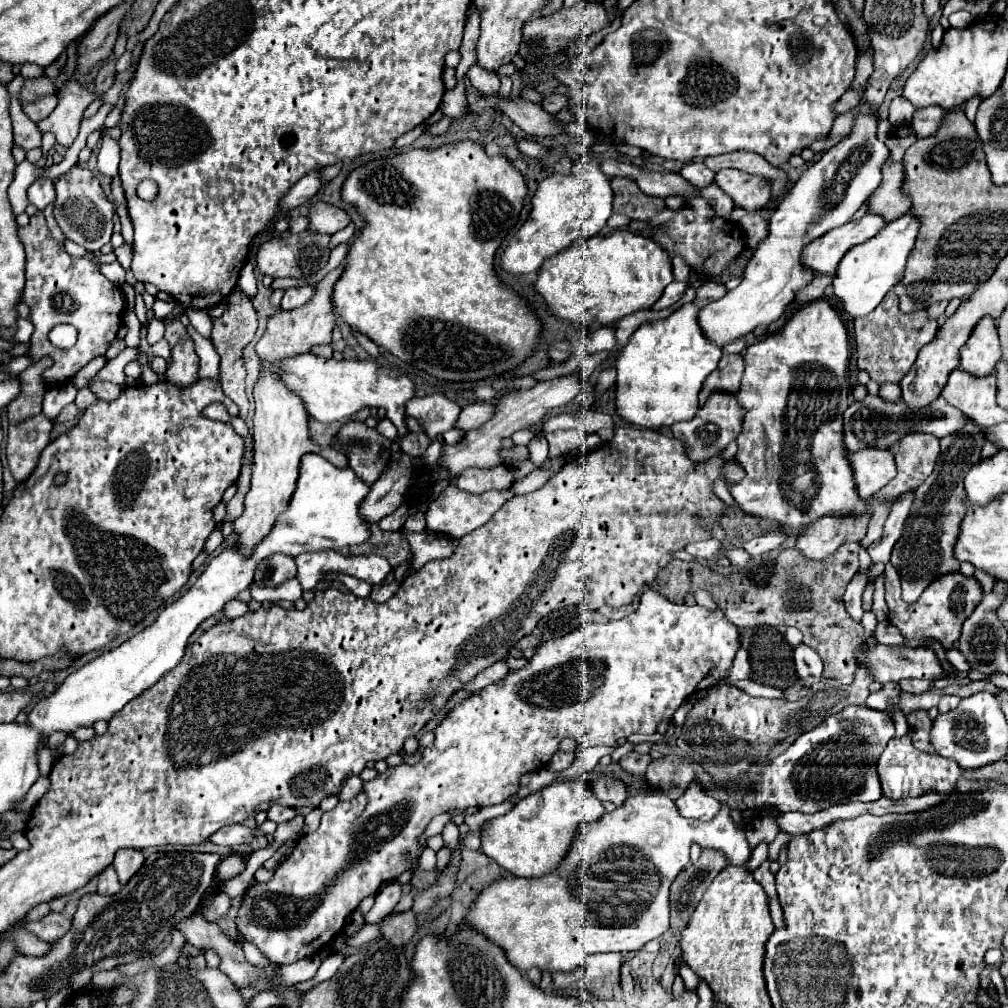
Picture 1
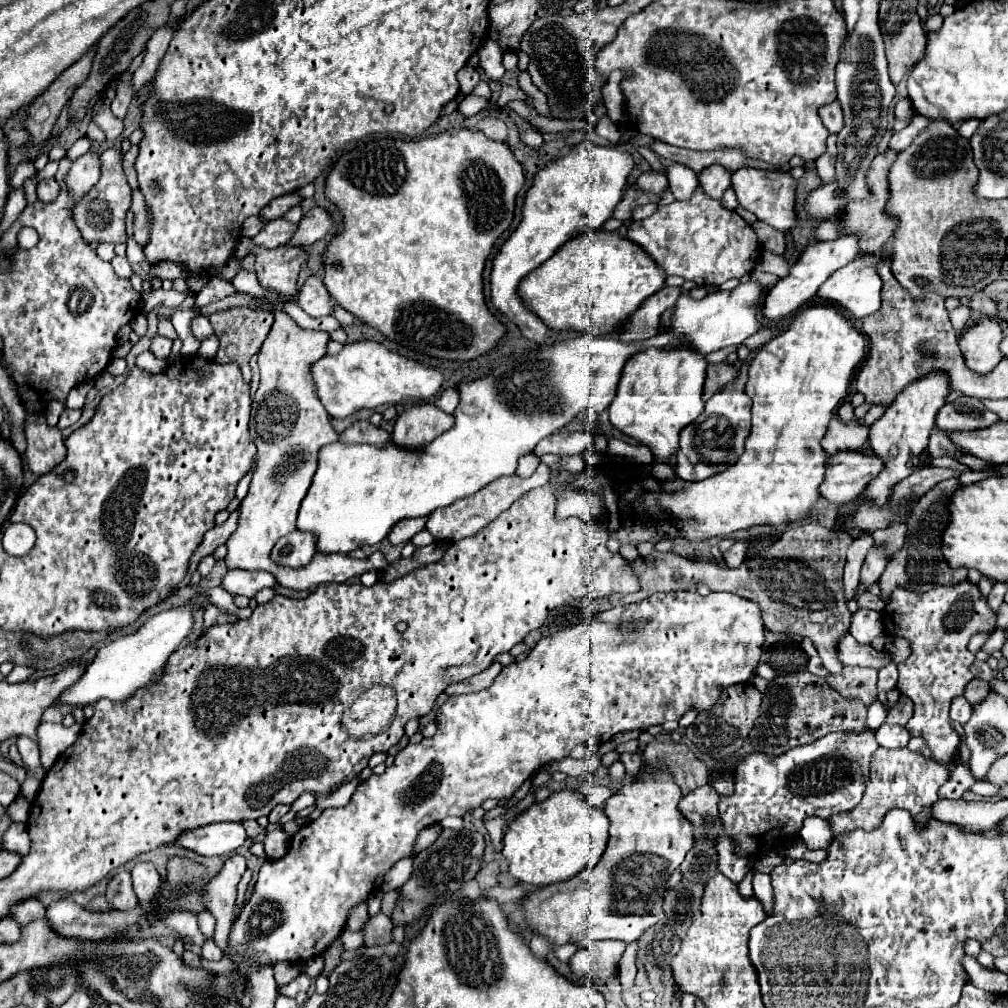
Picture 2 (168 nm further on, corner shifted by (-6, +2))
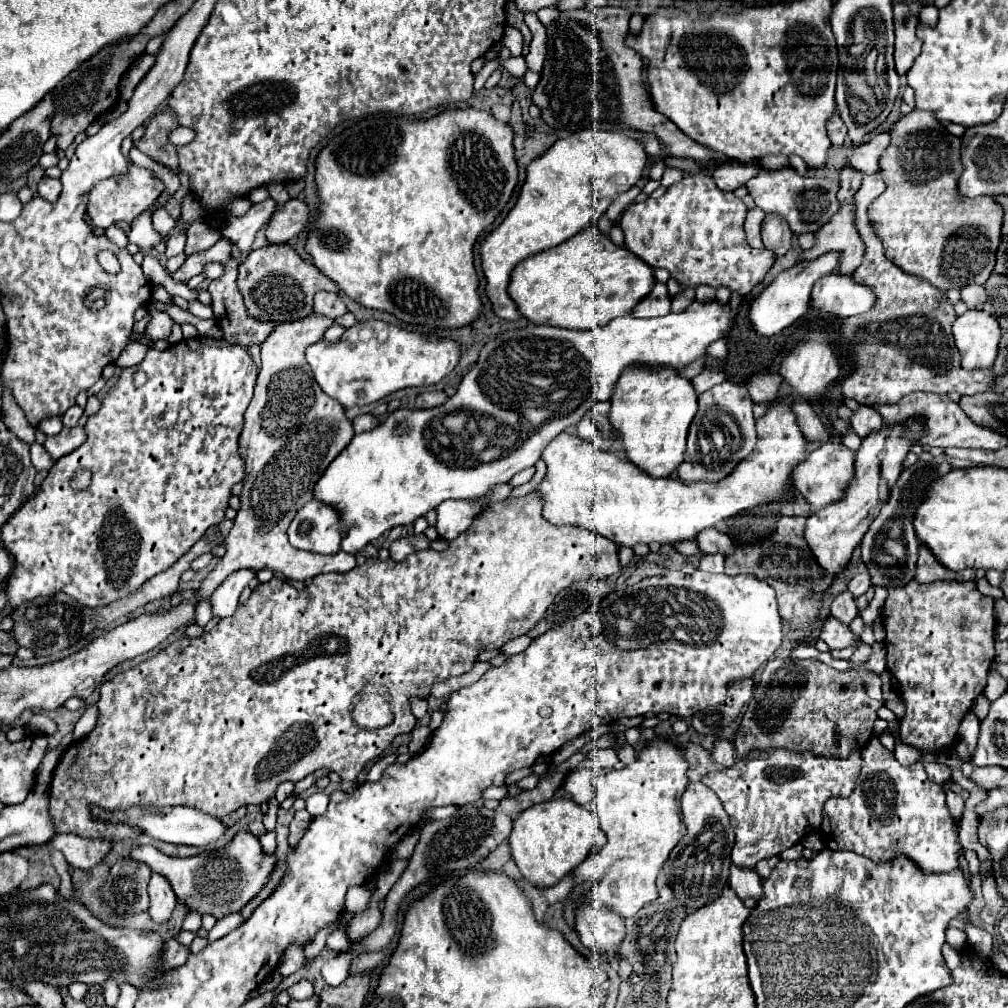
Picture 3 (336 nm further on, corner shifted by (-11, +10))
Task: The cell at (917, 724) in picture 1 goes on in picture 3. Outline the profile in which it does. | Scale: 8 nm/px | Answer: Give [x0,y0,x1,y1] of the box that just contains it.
[883,582,995,752]

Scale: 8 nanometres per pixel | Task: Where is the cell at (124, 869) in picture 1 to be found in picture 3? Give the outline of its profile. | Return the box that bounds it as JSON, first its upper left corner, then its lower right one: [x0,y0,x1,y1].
[149,874,177,924]

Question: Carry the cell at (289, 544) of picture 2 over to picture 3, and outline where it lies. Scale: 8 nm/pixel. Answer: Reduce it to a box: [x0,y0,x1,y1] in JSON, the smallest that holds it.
[287,502,339,554]

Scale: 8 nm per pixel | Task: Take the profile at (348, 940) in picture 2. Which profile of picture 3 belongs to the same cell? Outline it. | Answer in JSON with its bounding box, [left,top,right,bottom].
[325,926,349,952]

